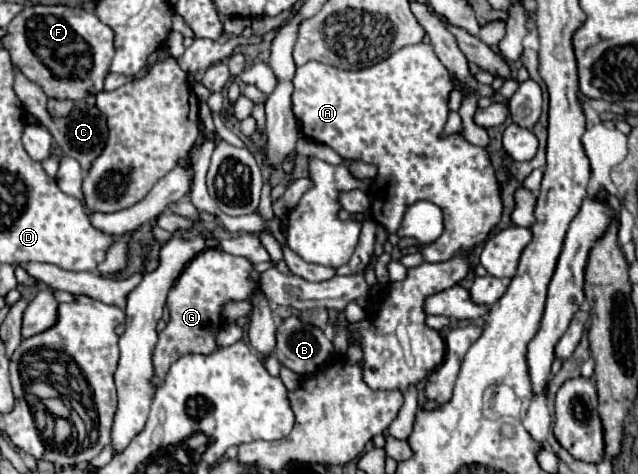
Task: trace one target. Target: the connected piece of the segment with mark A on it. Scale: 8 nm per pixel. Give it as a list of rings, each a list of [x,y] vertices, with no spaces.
[[[417,43],[403,47],[389,59],[361,71],[343,71],[317,61],[309,61],[297,67],[293,85],[293,111],[299,117],[303,133],[307,137],[329,145],[343,159],[375,163],[379,167],[379,173],[373,179],[373,187],[369,187],[367,193],[371,199],[373,219],[381,223],[389,233],[395,233],[399,229],[403,213],[413,201],[425,199],[441,207],[445,215],[443,235],[428,245],[420,244],[414,238],[404,237],[399,241],[400,248],[416,246],[424,261],[439,263],[451,259],[459,251],[473,251],[473,247],[483,243],[491,229],[497,227],[503,203],[487,151],[483,147],[467,143],[459,133],[447,139],[439,139],[439,133],[443,131],[449,117],[447,99],[453,89],[453,81],[443,63],[437,59],[431,45]]]

